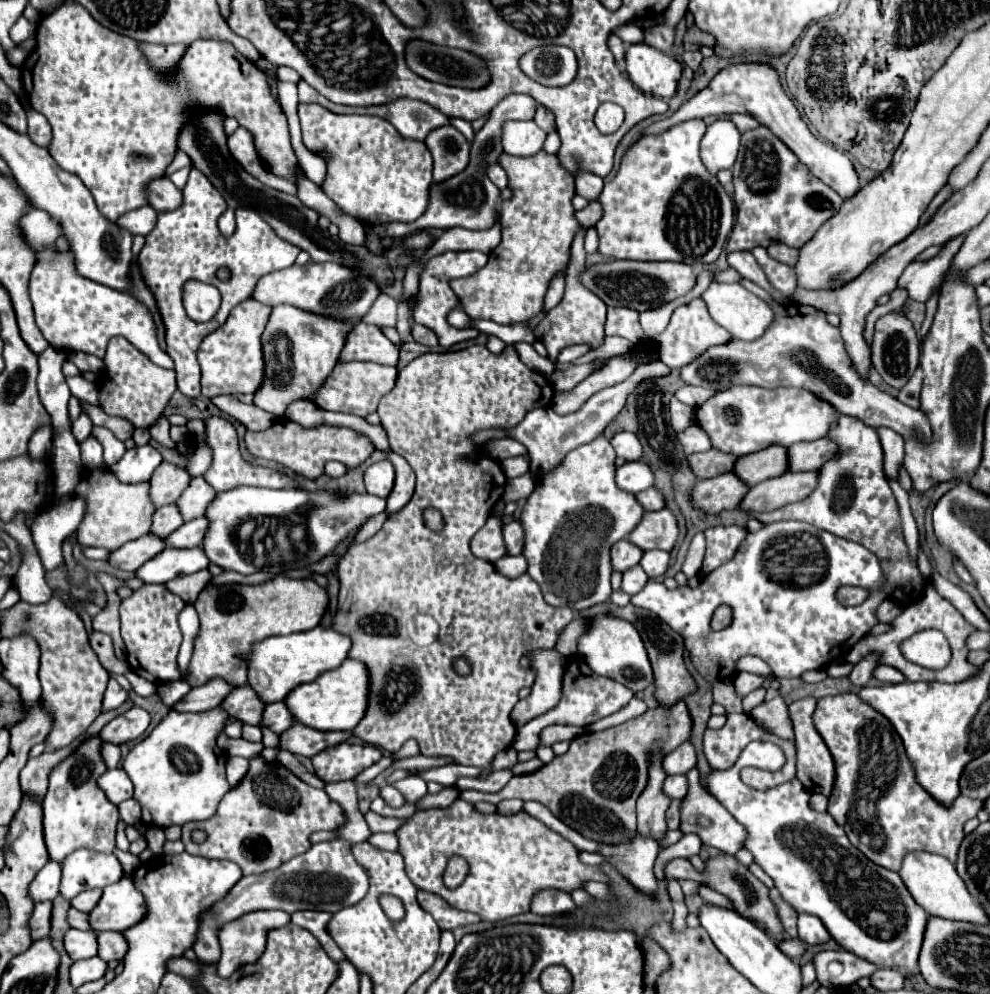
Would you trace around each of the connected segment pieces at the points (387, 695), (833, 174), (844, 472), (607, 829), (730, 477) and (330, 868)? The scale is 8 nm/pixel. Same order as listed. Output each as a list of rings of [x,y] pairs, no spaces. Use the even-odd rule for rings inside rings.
[[[470,345],[470,347],[466,347],[464,351],[424,353],[424,355],[416,357],[416,359],[414,359],[412,363],[408,363],[402,371],[398,371],[398,379],[396,379],[394,389],[380,399],[378,415],[380,415],[380,419],[382,419],[382,427],[384,427],[386,433],[388,433],[390,449],[396,451],[398,455],[402,455],[402,457],[410,463],[410,467],[414,469],[414,473],[416,473],[416,491],[414,491],[414,497],[410,499],[410,503],[408,503],[402,511],[390,515],[390,517],[384,521],[382,529],[380,529],[374,537],[370,537],[370,539],[364,541],[364,543],[352,545],[352,547],[348,549],[348,553],[346,553],[346,555],[340,559],[340,563],[338,563],[340,595],[338,595],[338,611],[336,611],[336,615],[334,615],[332,627],[334,627],[334,631],[342,631],[342,635],[350,637],[352,647],[350,647],[350,655],[348,655],[348,657],[366,663],[366,669],[370,671],[370,699],[368,699],[368,705],[366,705],[366,715],[362,717],[362,721],[358,723],[358,727],[352,729],[352,735],[354,735],[354,737],[358,737],[358,739],[362,739],[362,741],[366,741],[366,743],[370,743],[370,745],[382,749],[382,751],[398,751],[408,739],[416,739],[422,755],[426,755],[426,757],[450,757],[450,759],[452,759],[454,763],[458,763],[458,765],[478,767],[478,769],[482,769],[482,773],[480,773],[482,779],[492,773],[492,761],[494,761],[494,757],[496,757],[500,751],[504,751],[504,749],[508,749],[508,747],[512,745],[516,727],[514,727],[514,731],[512,731],[510,711],[512,711],[512,707],[514,707],[516,701],[518,701],[518,691],[520,691],[522,687],[532,687],[532,683],[534,683],[534,673],[532,673],[530,669],[522,669],[522,667],[520,667],[520,659],[522,659],[522,655],[524,655],[526,651],[530,651],[530,649],[534,649],[534,647],[548,647],[548,649],[554,647],[554,645],[556,645],[556,639],[558,639],[558,635],[560,635],[560,631],[576,617],[576,613],[574,613],[570,607],[552,607],[552,605],[548,605],[548,603],[544,601],[544,595],[542,595],[538,583],[536,583],[528,573],[520,575],[518,579],[506,579],[506,577],[502,577],[502,575],[496,571],[496,567],[494,567],[492,563],[488,563],[488,561],[484,561],[484,559],[476,559],[476,557],[472,555],[472,551],[470,551],[470,539],[472,539],[474,533],[486,523],[486,519],[490,517],[494,505],[496,505],[498,499],[502,497],[504,485],[506,485],[506,475],[504,475],[502,469],[500,469],[500,463],[490,461],[486,455],[480,455],[476,461],[464,461],[464,455],[468,455],[468,453],[472,453],[472,451],[476,449],[476,445],[470,443],[470,439],[468,439],[474,431],[480,431],[480,429],[498,429],[498,427],[514,427],[514,425],[518,425],[518,423],[524,419],[524,415],[526,415],[530,409],[534,409],[534,407],[550,407],[550,405],[552,405],[552,395],[554,395],[554,389],[552,389],[550,381],[548,381],[544,375],[540,375],[540,373],[528,369],[528,367],[520,361],[520,355],[518,355],[518,351],[516,351],[514,345],[506,345],[504,351],[498,353],[498,355],[494,355],[492,351],[488,351],[486,345]],[[426,507],[434,507],[434,509],[438,509],[438,511],[444,515],[444,529],[442,529],[440,533],[430,531],[430,529],[424,525],[422,511],[424,511]],[[416,613],[428,613],[428,615],[432,615],[432,617],[438,621],[438,625],[440,625],[440,637],[438,637],[436,643],[432,643],[432,645],[428,645],[428,647],[420,647],[420,645],[416,645],[416,643],[410,639],[410,635],[408,635],[408,631],[406,631],[406,623],[408,623],[408,619],[410,619],[412,615],[416,615]],[[456,657],[466,657],[466,659],[470,661],[472,673],[470,673],[468,677],[460,677],[460,675],[454,673],[452,661],[454,661]]]
[[[736,63],[736,65],[728,65],[724,67],[706,89],[702,89],[700,93],[696,93],[692,99],[688,99],[672,117],[662,119],[654,125],[650,125],[644,133],[660,133],[676,123],[682,123],[686,119],[696,119],[696,117],[708,117],[708,115],[730,115],[730,113],[746,113],[752,115],[758,123],[766,125],[772,129],[774,135],[778,135],[794,153],[796,157],[828,187],[832,187],[842,199],[850,199],[850,195],[856,195],[856,191],[860,189],[860,181],[858,181],[858,173],[852,165],[852,161],[848,159],[846,153],[838,151],[836,147],[816,139],[806,123],[800,119],[798,109],[794,107],[794,103],[790,101],[790,97],[784,93],[782,83],[778,79],[778,73],[772,65],[768,63]]]
[[[838,415],[838,423],[828,431],[828,439],[834,439],[838,451],[834,459],[818,469],[818,487],[806,499],[784,505],[778,511],[756,515],[762,523],[774,523],[784,519],[806,521],[818,529],[826,529],[838,537],[862,543],[872,551],[886,573],[886,593],[900,607],[916,603],[926,587],[916,563],[908,559],[908,549],[902,537],[902,523],[898,515],[898,503],[882,471],[882,447],[878,443],[876,429],[866,427],[860,419],[850,415]]]
[[[684,701],[674,705],[648,709],[644,715],[630,719],[618,727],[600,733],[584,733],[572,739],[564,755],[556,755],[550,763],[528,775],[514,775],[510,783],[498,793],[462,791],[460,799],[478,803],[488,801],[498,805],[506,799],[540,801],[568,827],[598,843],[620,845],[636,837],[636,799],[648,783],[650,749],[674,751],[678,745],[690,741],[692,717]]]
[[[724,473],[698,481],[690,493],[690,501],[694,509],[704,515],[718,515],[722,511],[736,509],[746,491],[748,485],[744,485],[734,473]]]
[[[342,781],[342,783],[330,783],[324,787],[330,799],[342,805],[346,821],[343,827],[335,830],[338,835],[332,841],[316,843],[306,853],[286,861],[282,867],[260,873],[260,875],[246,875],[242,877],[230,893],[214,903],[206,915],[202,915],[202,923],[198,923],[198,939],[194,941],[194,953],[202,963],[216,963],[220,959],[220,943],[218,933],[224,923],[230,923],[238,919],[240,915],[260,911],[260,909],[280,909],[286,913],[294,911],[328,911],[336,913],[342,907],[358,903],[368,893],[368,877],[364,869],[354,861],[351,848],[354,844],[367,840],[371,831],[358,809],[358,793],[354,781]]]

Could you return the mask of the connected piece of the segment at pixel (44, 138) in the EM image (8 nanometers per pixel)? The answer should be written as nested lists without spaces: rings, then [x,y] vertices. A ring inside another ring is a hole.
[[[26,105],[24,111],[26,111],[26,117],[28,117],[28,137],[30,137],[36,145],[48,147],[48,143],[50,143],[50,139],[52,139],[52,131],[50,131],[48,119],[46,119],[42,113],[34,111],[30,105]]]

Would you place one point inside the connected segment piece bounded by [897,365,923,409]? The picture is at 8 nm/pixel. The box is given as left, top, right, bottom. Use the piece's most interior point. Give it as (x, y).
(909, 394)

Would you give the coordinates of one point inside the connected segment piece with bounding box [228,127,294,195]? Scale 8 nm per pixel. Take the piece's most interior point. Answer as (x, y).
(241, 144)

